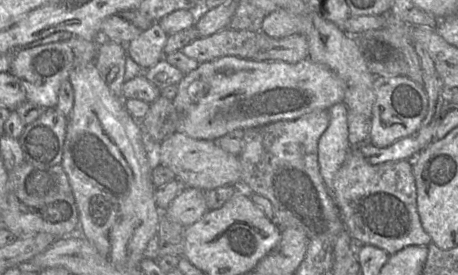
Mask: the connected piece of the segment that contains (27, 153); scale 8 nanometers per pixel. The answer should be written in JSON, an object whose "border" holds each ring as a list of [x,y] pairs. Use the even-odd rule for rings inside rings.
{"border":[[[56,108],[45,112],[24,127],[18,138],[24,163],[41,169],[60,165],[68,118]]]}

